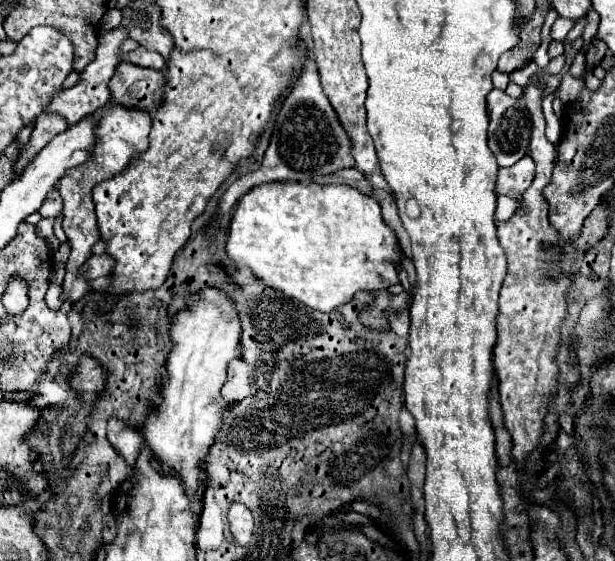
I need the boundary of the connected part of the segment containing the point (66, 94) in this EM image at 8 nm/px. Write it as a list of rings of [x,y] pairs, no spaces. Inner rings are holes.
[[[118,27],[116,31],[108,31],[108,33],[102,31],[100,37],[98,37],[96,59],[80,73],[80,79],[78,79],[78,83],[76,83],[74,87],[70,87],[70,89],[60,89],[60,91],[52,97],[54,101],[48,103],[46,113],[58,113],[58,115],[66,117],[66,123],[68,123],[68,125],[76,125],[76,123],[82,121],[84,117],[88,117],[88,115],[92,115],[94,111],[98,111],[100,107],[104,107],[104,105],[110,101],[108,81],[110,81],[110,77],[114,75],[116,65],[122,61],[118,47],[122,45],[124,39],[128,39],[128,33],[126,33],[122,27]]]

